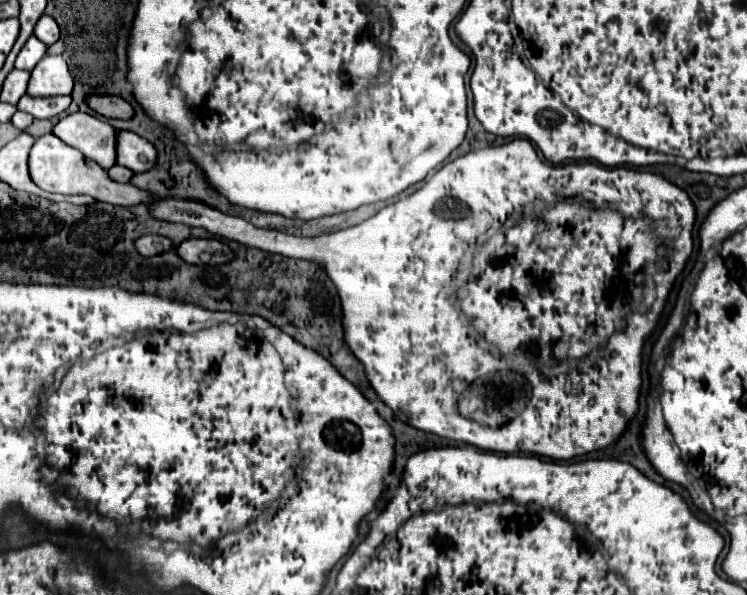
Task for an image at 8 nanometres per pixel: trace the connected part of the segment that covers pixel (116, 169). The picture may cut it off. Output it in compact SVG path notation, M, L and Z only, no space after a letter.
M117 164L113 168L109 168L107 174L109 174L111 180L117 180L117 182L129 182L129 178L133 176L133 172L129 168L123 168L123 166L117 166Z

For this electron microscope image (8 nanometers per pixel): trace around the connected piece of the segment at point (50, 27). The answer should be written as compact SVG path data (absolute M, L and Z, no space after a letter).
M41 16L39 22L35 24L35 36L45 42L47 46L51 46L53 42L59 40L59 28L57 28L57 22L49 16Z

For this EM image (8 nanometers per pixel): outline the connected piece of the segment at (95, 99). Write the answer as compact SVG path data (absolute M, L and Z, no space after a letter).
M89 94L89 96L85 96L85 102L93 112L97 112L99 116L105 116L105 118L129 120L133 116L133 106L119 96Z

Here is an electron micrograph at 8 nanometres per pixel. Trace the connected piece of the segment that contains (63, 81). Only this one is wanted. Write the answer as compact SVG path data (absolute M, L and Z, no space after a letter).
M45 56L29 78L29 96L59 96L73 92L73 76L61 56Z

